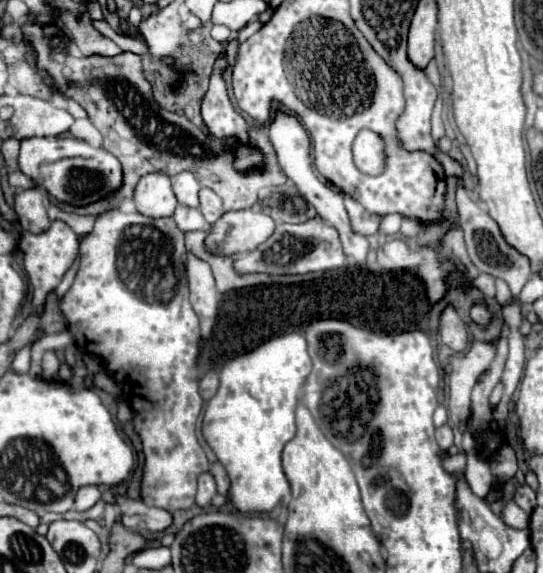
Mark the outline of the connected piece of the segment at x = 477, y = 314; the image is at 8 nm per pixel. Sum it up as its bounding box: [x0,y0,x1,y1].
[470,302,492,328]

